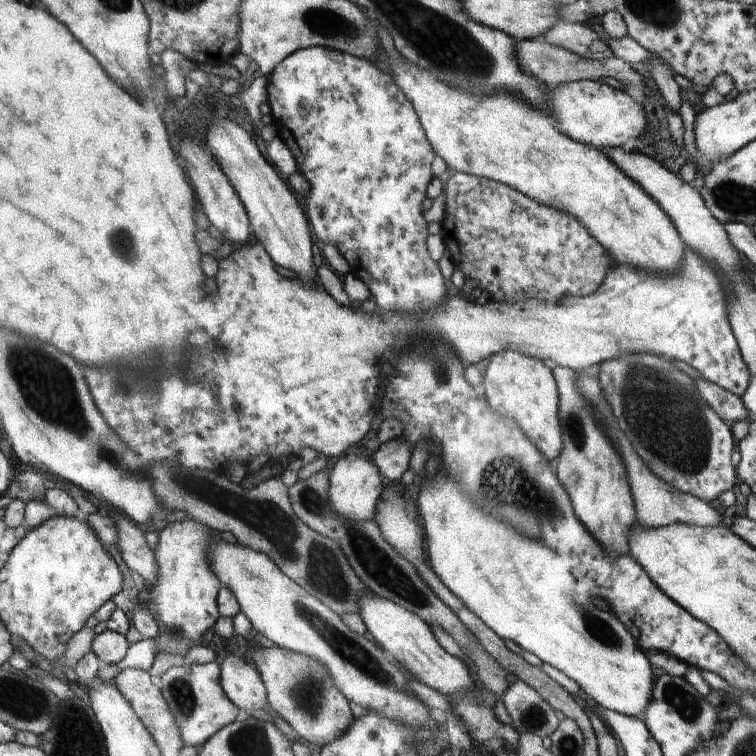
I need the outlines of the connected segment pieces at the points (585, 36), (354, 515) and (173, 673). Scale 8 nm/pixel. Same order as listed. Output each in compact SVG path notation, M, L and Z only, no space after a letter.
M561 21L552 31L546 32L542 40L588 60L606 60L614 57L608 42L585 23Z
M360 450L335 460L328 479L328 498L330 498L332 510L344 518L358 520L358 522L375 520L377 507L380 504L378 498L382 494L382 480L380 480L378 469L373 462L373 456L364 455Z
M217 661L204 664L189 664L185 662L179 667L170 667L157 683L169 703L169 708L177 719L185 746L200 749L222 727L234 722L239 708L234 706L225 690L222 690L220 666Z

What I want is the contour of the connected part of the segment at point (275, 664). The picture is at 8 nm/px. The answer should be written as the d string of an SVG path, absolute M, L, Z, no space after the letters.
M270 645L257 646L253 660L258 672L261 672L261 679L265 681L271 708L292 726L298 740L324 747L340 739L352 726L352 712L348 706L350 700L334 684L326 664L320 664L310 656Z

